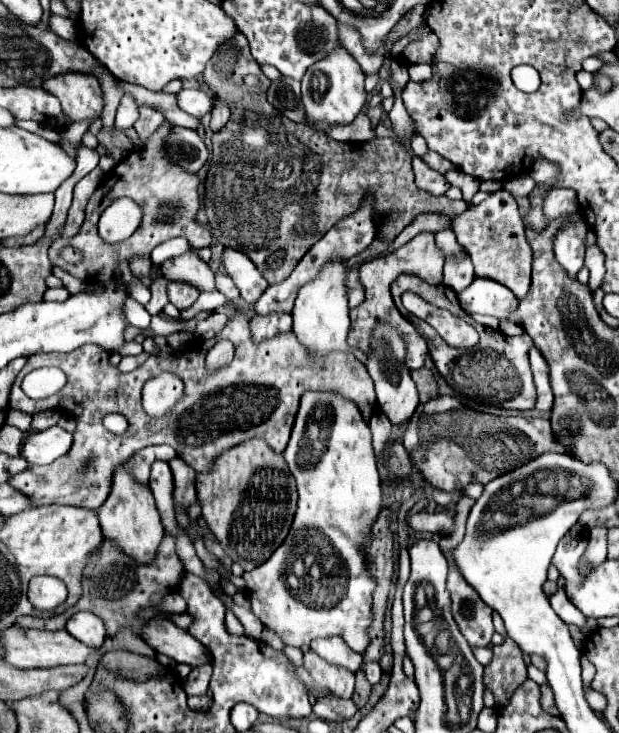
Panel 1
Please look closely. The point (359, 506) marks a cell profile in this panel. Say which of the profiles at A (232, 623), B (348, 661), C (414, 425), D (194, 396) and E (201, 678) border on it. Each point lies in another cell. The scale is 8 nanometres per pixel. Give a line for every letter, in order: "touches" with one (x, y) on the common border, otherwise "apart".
A: apart
B: touches (340, 638)
C: apart
D: touches (324, 392)
E: apart

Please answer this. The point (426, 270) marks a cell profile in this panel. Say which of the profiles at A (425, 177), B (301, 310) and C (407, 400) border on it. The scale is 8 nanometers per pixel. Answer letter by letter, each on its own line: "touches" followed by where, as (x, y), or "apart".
A: apart
B: touches (349, 328)
C: touches (397, 333)

